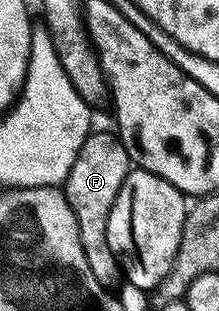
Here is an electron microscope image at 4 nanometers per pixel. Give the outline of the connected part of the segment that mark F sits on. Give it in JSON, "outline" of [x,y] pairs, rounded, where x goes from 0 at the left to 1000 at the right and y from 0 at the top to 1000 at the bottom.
{"outline":[[[411,418],[402,441],[379,453],[379,479],[361,479],[361,505],[342,505],[324,556],[306,556],[288,611],[324,659],[324,685],[342,685],[342,711],[361,711],[361,775],[379,775],[379,814],[397,814],[397,852],[416,852],[416,878],[434,878],[434,904],[452,904],[452,916],[516,929],[530,926],[534,907],[557,907],[562,887],[525,814],[507,814],[507,788],[489,788],[489,698],[507,698],[507,659],[525,659],[525,633],[543,633],[543,608],[598,547],[598,527],[580,479],[562,479],[530,431],[511,418],[443,418]]]}

